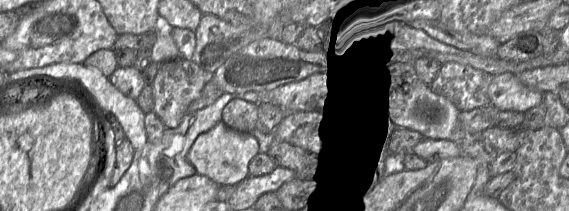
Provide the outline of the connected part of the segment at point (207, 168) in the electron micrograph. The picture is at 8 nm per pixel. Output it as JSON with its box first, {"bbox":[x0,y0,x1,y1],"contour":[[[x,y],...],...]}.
{"bbox":[187,120,259,186],"contour":[[[221,120],[196,138],[187,160],[198,174],[208,177],[219,186],[236,186],[249,176],[249,163],[259,152],[258,141],[252,134],[232,129]]]}

